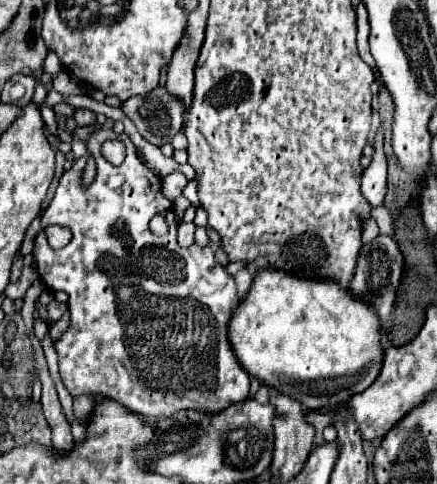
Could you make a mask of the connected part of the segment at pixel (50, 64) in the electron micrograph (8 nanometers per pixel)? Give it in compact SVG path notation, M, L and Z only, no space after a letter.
M49 50L49 52L47 52L47 58L45 58L45 64L43 64L43 70L45 70L45 72L49 72L51 76L55 76L57 72L61 72L61 70L63 70L63 66L61 66L61 62L57 60L57 54L55 54L53 50Z

